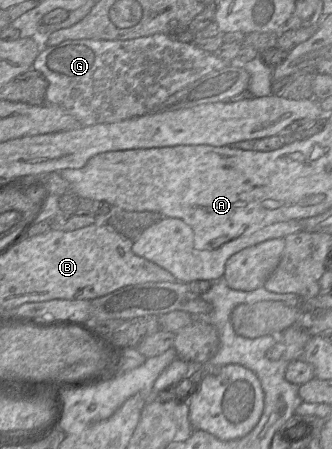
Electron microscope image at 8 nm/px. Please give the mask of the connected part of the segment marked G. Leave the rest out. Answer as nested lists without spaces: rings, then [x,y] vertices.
[[[166,34],[125,41],[80,39],[66,40],[55,46],[44,45],[33,64],[48,82],[45,103],[61,107],[75,117],[83,126],[115,123],[129,118],[158,111],[174,93],[201,79],[213,71],[229,65],[213,53],[194,43],[183,43]]]

